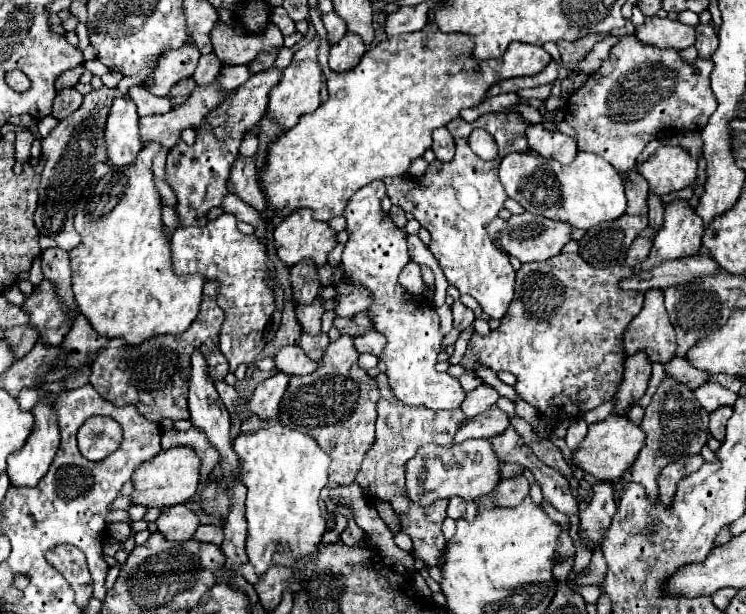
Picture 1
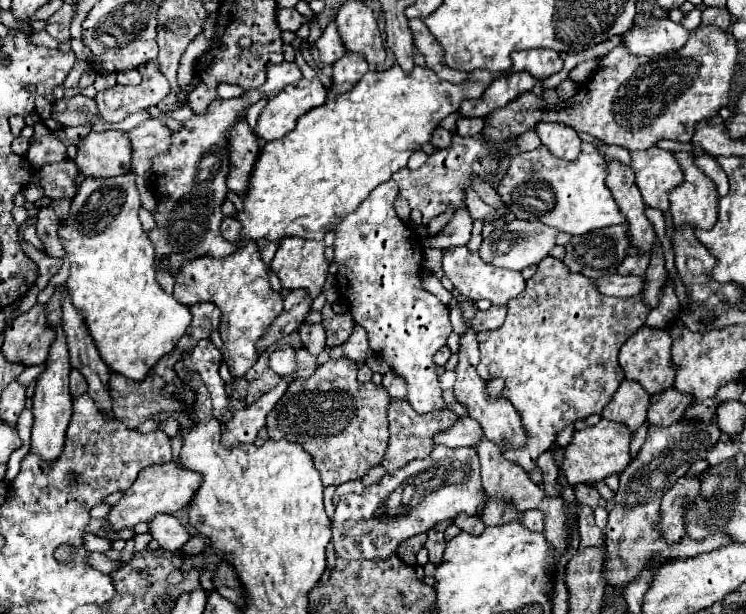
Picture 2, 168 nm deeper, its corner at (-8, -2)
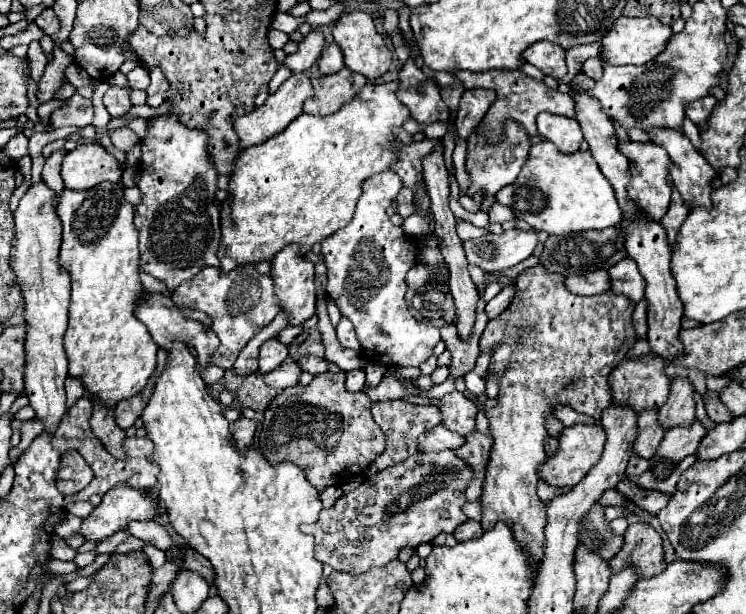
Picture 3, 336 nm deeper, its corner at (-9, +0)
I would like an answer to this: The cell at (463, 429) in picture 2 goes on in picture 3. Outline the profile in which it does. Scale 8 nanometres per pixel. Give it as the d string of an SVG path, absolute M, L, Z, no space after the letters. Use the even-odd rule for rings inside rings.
M435 426L427 430L427 434L421 434L417 440L419 452L441 452L441 450L457 450L463 446L463 436L447 430L445 426Z

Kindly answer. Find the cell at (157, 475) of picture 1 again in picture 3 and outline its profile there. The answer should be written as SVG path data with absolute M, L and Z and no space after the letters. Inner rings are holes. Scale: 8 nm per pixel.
M117 486L109 490L101 504L81 522L79 534L85 540L101 542L111 534L123 530L131 520L153 520L157 508L153 500L143 490L127 490L127 486Z

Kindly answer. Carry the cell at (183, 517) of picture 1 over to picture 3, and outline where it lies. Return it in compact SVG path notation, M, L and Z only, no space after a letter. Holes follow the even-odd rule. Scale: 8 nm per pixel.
M149 520L149 522L129 522L125 530L131 536L143 540L145 544L153 544L159 550L169 550L171 548L169 532L161 524L157 524L153 520Z

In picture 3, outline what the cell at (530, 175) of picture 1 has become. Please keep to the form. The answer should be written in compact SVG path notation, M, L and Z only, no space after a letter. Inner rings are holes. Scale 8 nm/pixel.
M543 140L541 144L535 144L531 148L531 154L519 178L501 190L497 194L497 200L509 206L517 218L547 234L603 230L609 226L617 226L623 218L623 212L615 198L615 190L601 174L593 156L581 150L563 154L549 140Z

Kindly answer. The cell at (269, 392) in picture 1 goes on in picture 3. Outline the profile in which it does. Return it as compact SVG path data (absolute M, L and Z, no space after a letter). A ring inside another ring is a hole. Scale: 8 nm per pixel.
M241 418L237 422L231 422L229 432L231 432L233 444L243 452L251 446L251 440L253 440L253 434L255 434L255 420Z

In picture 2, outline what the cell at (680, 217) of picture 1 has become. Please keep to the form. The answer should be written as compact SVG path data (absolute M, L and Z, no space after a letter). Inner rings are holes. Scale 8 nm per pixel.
M674 152L674 156L684 172L684 184L670 192L674 228L682 232L682 228L688 224L694 230L712 230L718 220L716 186L694 166L694 156L688 152Z

